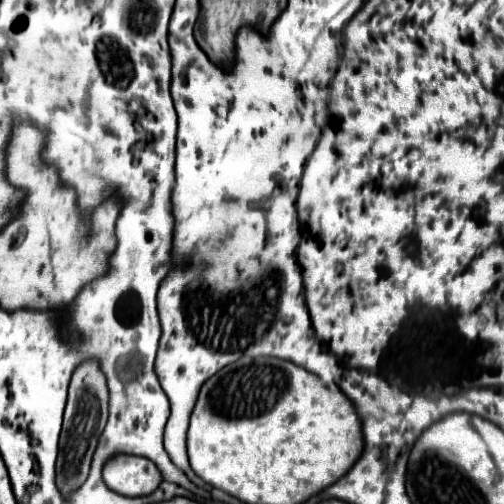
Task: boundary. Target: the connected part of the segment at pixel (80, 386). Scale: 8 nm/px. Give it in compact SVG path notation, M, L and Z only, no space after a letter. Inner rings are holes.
M96 361L82 363L70 381L68 403L64 411L64 425L60 435L60 451L56 461L56 485L62 495L72 495L86 479L92 463L92 455L98 445L98 437L104 431L108 419L108 387Z

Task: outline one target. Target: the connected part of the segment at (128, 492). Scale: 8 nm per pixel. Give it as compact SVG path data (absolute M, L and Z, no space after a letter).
M116 455L104 467L104 481L120 495L144 497L158 489L162 483L162 473L146 457Z

